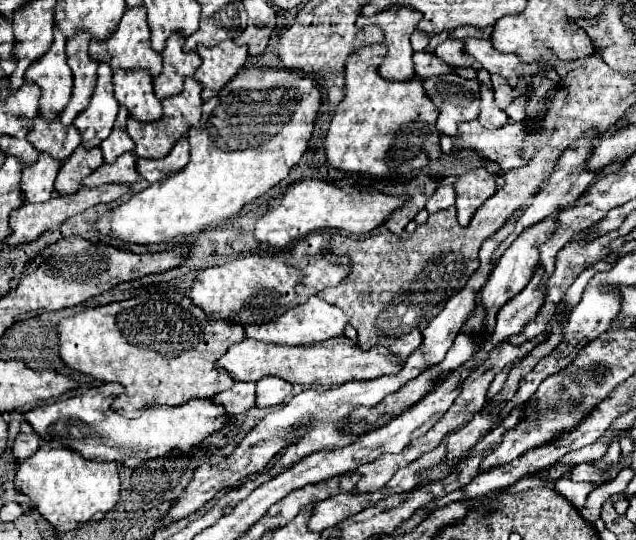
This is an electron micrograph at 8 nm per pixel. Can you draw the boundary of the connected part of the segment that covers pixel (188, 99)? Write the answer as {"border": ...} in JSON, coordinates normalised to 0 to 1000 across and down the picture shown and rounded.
{"border":[[[294,141],[291,156],[288,156],[288,170],[278,178],[263,178],[256,181],[256,215],[250,222],[241,226],[219,226],[215,219],[203,215],[200,219],[200,244],[212,263],[212,289],[215,293],[256,293],[263,285],[266,274],[272,274],[275,259],[281,259],[281,252],[291,252],[294,241],[303,233],[313,233],[313,219],[316,219],[316,156]]]}

